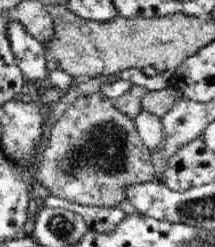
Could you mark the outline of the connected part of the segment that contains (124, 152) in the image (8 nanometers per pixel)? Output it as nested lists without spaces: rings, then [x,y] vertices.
[[[93,94],[77,98],[53,126],[36,177],[51,195],[82,206],[108,208],[126,200],[123,190],[128,185],[154,183],[152,174],[147,148],[133,118],[116,108],[115,99]]]

